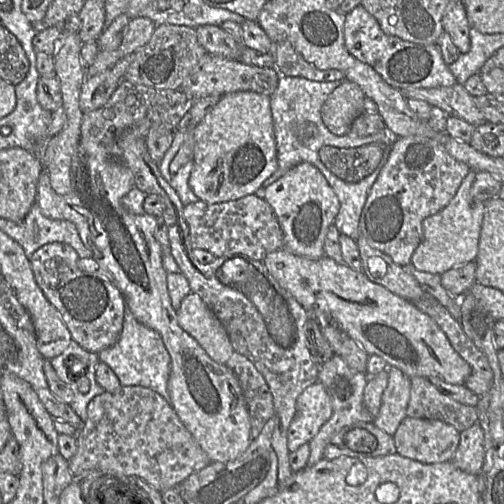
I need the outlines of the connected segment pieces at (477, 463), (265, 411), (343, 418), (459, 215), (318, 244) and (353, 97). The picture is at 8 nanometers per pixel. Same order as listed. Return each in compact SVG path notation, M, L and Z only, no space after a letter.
M477 422L460 432L459 445L451 462L464 472L480 475L484 466L484 456L484 432Z
M234 352L225 363L237 377L247 405L251 425L251 440L256 439L266 422L275 414L273 396L263 375L256 369L255 365L245 356Z
M333 355L328 361L320 365L318 380L326 387L332 398L333 413L331 418L320 428L317 435L309 442L310 456L307 466L312 466L324 458L326 446L342 428L356 422L374 421L374 418L363 404L363 393L368 378L368 374L364 372L351 370L339 355Z
M470 170L450 202L422 223L422 239L411 256L410 263L420 271L441 275L447 270L476 260L485 203L471 195L477 171Z
M302 162L265 188L263 199L271 206L283 233L283 248L298 256L319 259L324 256L324 241L329 227L339 211L340 202L335 192L317 167Z
M343 80L321 107L321 118L328 130L337 136L347 134L354 119L364 111L365 98L357 84Z

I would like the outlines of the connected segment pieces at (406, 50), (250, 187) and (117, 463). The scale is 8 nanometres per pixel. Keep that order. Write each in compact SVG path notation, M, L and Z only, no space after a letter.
M357 6L344 15L343 35L347 51L359 61L371 66L388 85L399 91L446 87L456 83L436 43L414 43L387 35L377 20L362 6Z
M252 91L229 93L194 127L194 166L188 184L200 201L222 203L254 194L277 170L270 102L270 96Z
M121 387L115 392L104 392L94 397L87 406L87 419L76 435L77 452L69 460L75 480L84 473L101 471L113 476L136 476L144 479L159 492L178 488L192 473L211 463L191 433L180 421L170 402L144 387Z

